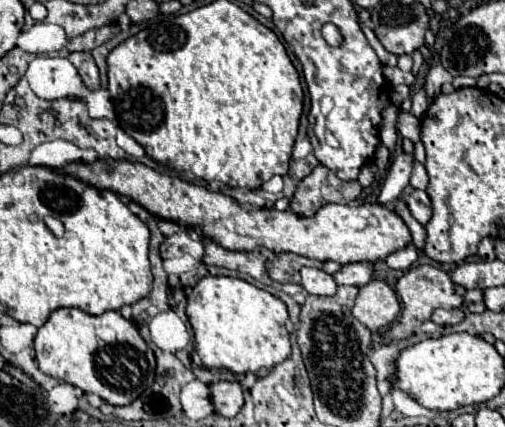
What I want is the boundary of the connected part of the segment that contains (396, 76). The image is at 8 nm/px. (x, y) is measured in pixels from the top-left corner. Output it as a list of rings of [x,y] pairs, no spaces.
[[[384,66],[384,68],[382,68],[382,74],[384,74],[384,78],[386,78],[392,86],[398,86],[398,84],[408,84],[408,86],[412,86],[412,82],[414,82],[412,72],[404,72],[404,70],[400,70],[398,66],[396,66],[396,68]]]

